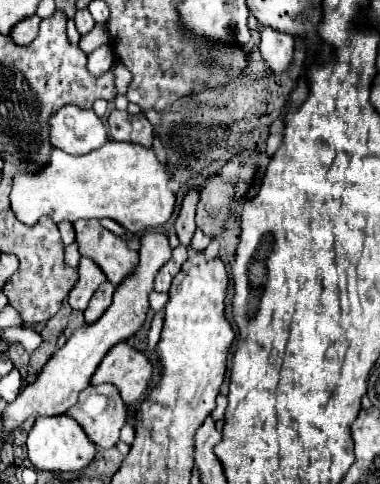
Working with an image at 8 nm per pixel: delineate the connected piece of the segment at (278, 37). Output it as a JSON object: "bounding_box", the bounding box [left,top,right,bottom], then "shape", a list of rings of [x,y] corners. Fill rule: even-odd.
{"bounding_box":[260,28,294,74],"shape":[[[260,28],[260,54],[274,74],[282,74],[290,68],[294,58],[294,38],[272,28]]]}

